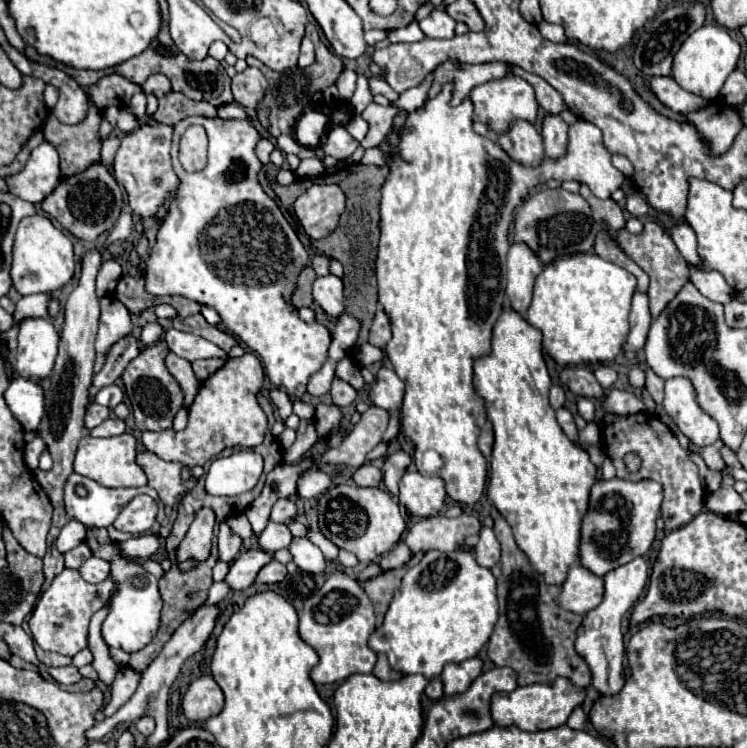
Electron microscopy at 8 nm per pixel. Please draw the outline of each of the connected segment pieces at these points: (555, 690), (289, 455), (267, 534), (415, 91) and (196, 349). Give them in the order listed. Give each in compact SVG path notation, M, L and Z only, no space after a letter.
M559 677L553 685L527 685L517 687L511 693L493 693L491 697L491 717L495 725L509 727L517 725L525 731L541 731L541 729L555 729L567 723L571 711L585 701L585 689L577 689L569 679Z
M302 419L296 430L296 441L284 451L284 463L294 464L300 461L301 457L316 443L316 440L317 434L313 419Z
M269 521L267 529L261 535L257 535L257 539L259 539L261 549L265 549L269 553L275 553L277 549L289 547L293 535L291 535L291 531L289 531L287 525L277 525L277 523Z
M429 75L419 87L413 87L413 89L407 89L405 93L401 93L399 101L395 105L407 109L407 111L415 111L419 109L423 103L425 103L425 97L427 97L427 91L431 87L431 81L433 81L433 75Z
M167 329L165 331L165 341L175 355L179 355L187 361L209 359L209 357L227 359L227 353L221 347L213 345L211 341L207 341L203 337L195 337L191 333L181 333L177 329Z

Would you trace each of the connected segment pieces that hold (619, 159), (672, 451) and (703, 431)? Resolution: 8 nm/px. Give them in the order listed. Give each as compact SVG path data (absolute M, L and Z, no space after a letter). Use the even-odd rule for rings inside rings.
M611 155L611 163L613 163L625 177L631 177L631 175L633 175L633 165L631 165L631 161L629 161L627 157L623 157L623 155Z
M637 413L637 415L605 415L603 417L603 449L613 457L617 467L617 477L625 477L629 481L639 481L641 477L653 477L661 481L665 499L661 505L661 515L665 521L665 529L673 531L687 525L697 513L701 513L705 505L705 491L701 487L699 469L691 461L689 451L679 445L671 429L667 433L657 431L657 415L655 413ZM627 453L635 453L641 459L641 467L633 473L625 467L623 457Z
M675 377L665 381L665 413L675 421L679 431L689 437L697 447L713 445L719 439L719 427L709 413L705 413L695 397L693 387L685 377Z

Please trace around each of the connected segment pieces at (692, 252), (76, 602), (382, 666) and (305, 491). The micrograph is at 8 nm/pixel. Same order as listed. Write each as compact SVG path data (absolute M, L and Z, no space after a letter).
M677 223L671 229L671 239L675 241L677 249L681 251L681 255L685 257L685 261L689 265L693 265L697 269L703 269L703 259L697 253L697 237L687 223Z
M65 569L63 573L59 573L53 579L53 583L49 585L49 589L43 593L39 603L35 605L35 611L29 619L29 629L31 629L37 645L45 651L55 651L55 653L69 655L69 657L73 657L77 651L85 649L89 619L97 609L101 609L109 601L113 587L115 587L115 583L111 577L107 577L101 583L91 585L75 569Z
M379 657L379 659L377 659L377 665L375 665L373 675L379 677L381 681L397 681L397 679L403 679L403 677L405 677L401 671L395 671L395 669L389 667L387 657Z
M319 467L309 469L301 479L299 479L299 487L297 487L297 495L299 497L317 497L319 493L323 493L327 487L331 485L331 477L321 471Z

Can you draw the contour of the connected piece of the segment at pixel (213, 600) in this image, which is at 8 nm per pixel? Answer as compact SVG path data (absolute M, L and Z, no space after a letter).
M221 581L221 583L213 583L211 589L208 590L205 605L215 605L222 602L227 593L229 593L229 585L227 585L225 581Z

